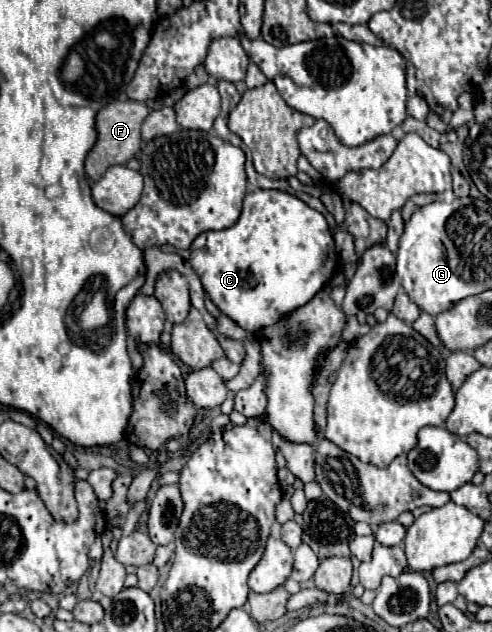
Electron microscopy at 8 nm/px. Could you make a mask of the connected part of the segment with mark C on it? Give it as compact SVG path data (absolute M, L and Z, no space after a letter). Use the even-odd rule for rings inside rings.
M257 189L243 199L243 213L239 221L223 231L205 231L191 245L189 263L199 275L209 299L221 313L241 325L253 337L259 337L261 329L279 323L295 309L307 305L337 271L337 251L331 229L325 217L303 203L299 197L285 191Z

